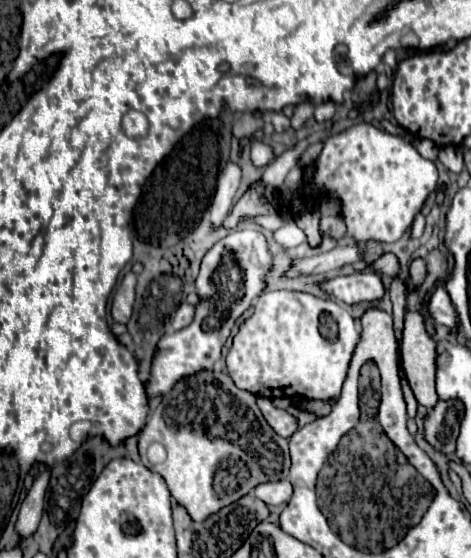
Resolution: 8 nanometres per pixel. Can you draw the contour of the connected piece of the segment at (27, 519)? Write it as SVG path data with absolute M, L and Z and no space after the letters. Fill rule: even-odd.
M46 468L40 476L36 476L28 496L22 502L20 514L18 514L18 522L16 522L16 532L20 538L28 538L36 532L40 516L42 516L42 504L44 504L44 494L48 488L48 480L50 480L50 468Z

